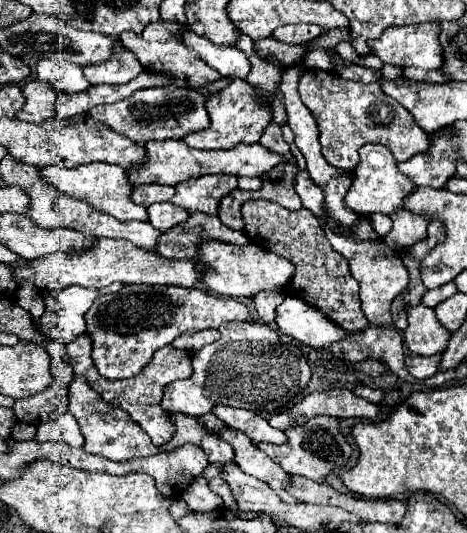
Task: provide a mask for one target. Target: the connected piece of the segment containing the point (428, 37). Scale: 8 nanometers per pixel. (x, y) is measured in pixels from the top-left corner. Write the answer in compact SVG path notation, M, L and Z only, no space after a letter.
M420 23L390 27L382 37L370 41L374 53L396 67L420 67L440 69L442 67L442 45L438 41L440 23Z

